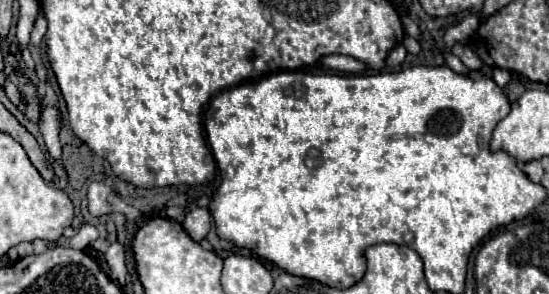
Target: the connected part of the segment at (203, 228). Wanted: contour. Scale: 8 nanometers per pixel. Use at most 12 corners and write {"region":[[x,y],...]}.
{"region":[[191,209],[183,229],[193,241],[201,241],[211,227],[207,209]]}

